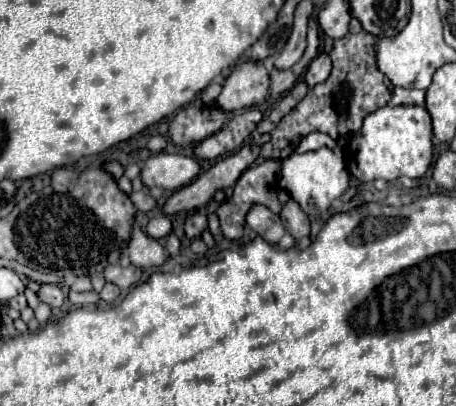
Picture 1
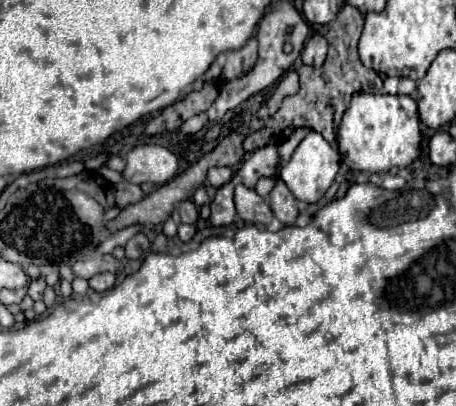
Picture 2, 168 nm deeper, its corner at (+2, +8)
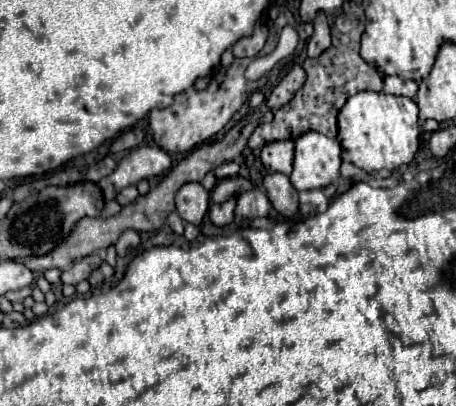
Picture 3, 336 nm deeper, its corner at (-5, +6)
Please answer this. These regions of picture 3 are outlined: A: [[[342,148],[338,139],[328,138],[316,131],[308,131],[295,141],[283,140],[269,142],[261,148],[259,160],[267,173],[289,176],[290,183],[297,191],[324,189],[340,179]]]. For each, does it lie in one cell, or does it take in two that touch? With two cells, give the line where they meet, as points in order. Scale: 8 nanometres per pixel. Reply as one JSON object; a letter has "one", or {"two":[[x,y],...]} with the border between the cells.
{"A":{"two":[[294,141],[292,168],[289,175]]}}

